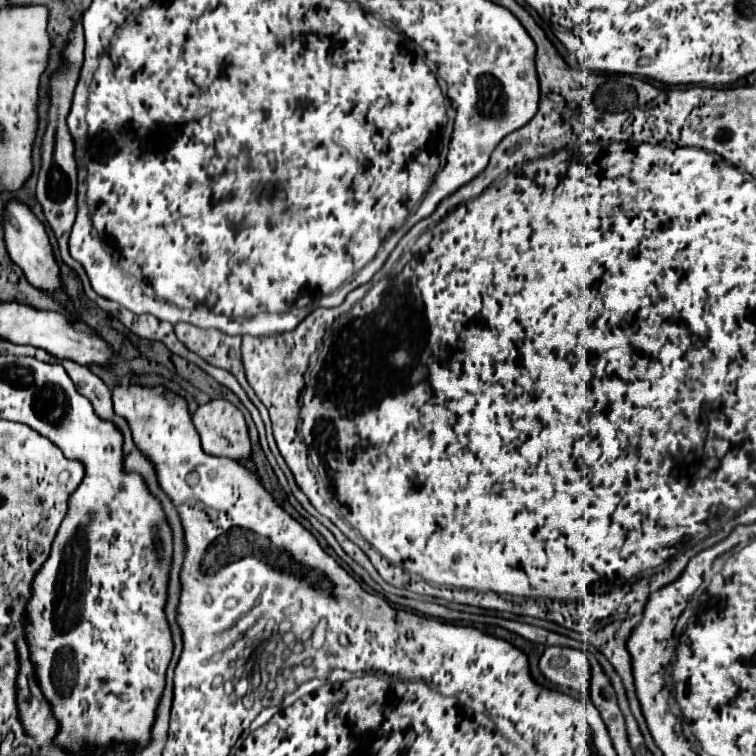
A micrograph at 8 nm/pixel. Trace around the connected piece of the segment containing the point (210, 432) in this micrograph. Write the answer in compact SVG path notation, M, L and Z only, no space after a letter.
M213 399L205 405L199 405L193 413L193 425L201 437L205 453L231 459L251 455L245 419L229 401Z

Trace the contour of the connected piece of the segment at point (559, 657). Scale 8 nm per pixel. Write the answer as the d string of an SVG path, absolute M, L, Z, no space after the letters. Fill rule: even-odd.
M547 647L539 659L539 669L547 681L589 697L591 669L583 651L571 647Z

